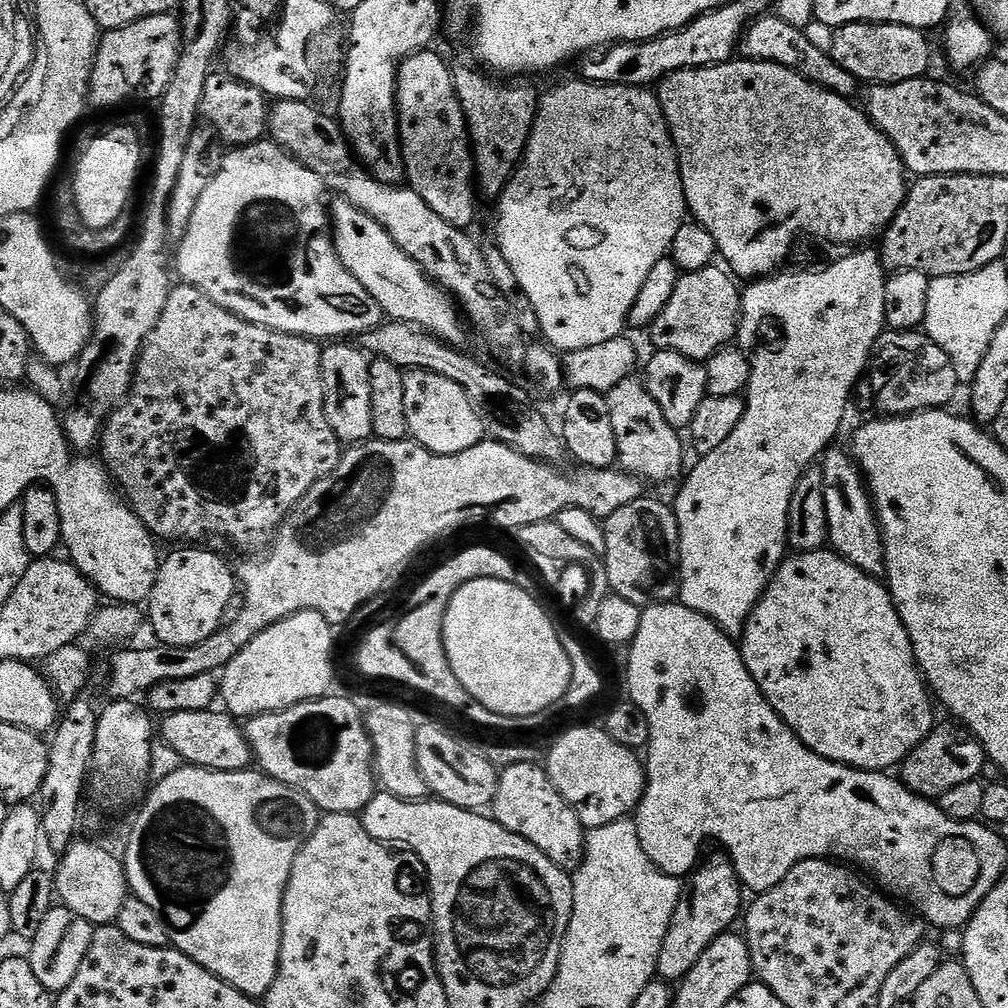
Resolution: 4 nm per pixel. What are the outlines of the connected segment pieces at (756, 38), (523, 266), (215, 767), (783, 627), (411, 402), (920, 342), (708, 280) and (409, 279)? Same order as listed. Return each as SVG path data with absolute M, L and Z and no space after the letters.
M774 14L759 16L749 24L740 38L738 52L745 60L761 60L786 66L786 70L794 70L794 74L839 96L855 97L855 92L862 88L861 81L856 80L854 74L850 74L850 70L845 70L843 66L838 66L838 62L834 62L831 52L818 50L818 46L810 43L810 38L806 38L803 28L790 26Z
M583 78L575 79L569 84L560 84L553 92L548 92L545 96L543 93L539 97L536 121L532 123L532 133L528 136L524 155L521 156L508 185L504 187L504 192L498 197L500 217L496 220L494 237L494 243L510 264L518 286L530 300L534 313L537 314L540 323L539 335L560 354L589 349L590 346L601 345L602 342L609 342L610 339L622 336L628 328L630 306L634 306L634 298L638 298L642 282L646 282L650 270L654 270L654 266L658 266L658 262L671 253L674 234L678 234L689 215L688 203L682 190L680 159L676 157L676 144L672 140L672 131L669 130L664 117L659 95L648 88L631 88L621 84L591 84Z
M209 710L207 712L179 712L163 717L158 724L158 736L161 741L174 748L185 765L194 768L209 768L212 772L243 772L253 763L252 748L243 727L227 711Z
M796 552L784 559L780 563L780 569L772 575L772 581L769 582L762 598L748 615L744 635L739 637L738 647L746 662L746 670L750 670L754 682L758 682L762 694L770 702L772 709L784 719L788 729L814 754L832 760L835 764L844 764L847 768L861 768L863 772L888 772L903 764L905 758L930 735L938 723L938 717L932 713L934 700L920 674L920 665L916 663L910 634L887 587L877 577L867 576L865 572L858 570L858 566L846 562L837 552Z
M408 372L404 381L408 435L427 452L439 456L457 456L485 439L482 422L478 422L478 414L474 406L470 406L470 398L466 398L458 382L450 382L450 378L429 372Z
M891 330L885 331L883 335L880 336L878 342L875 344L875 350L873 352L873 362L872 362L872 375L874 374L875 378L880 381L878 384L878 392L876 394L876 402L879 408L883 411L881 412L886 416L904 416L914 412L923 412L923 411L935 411L947 407L956 396L958 390L960 390L960 379L957 377L957 374L954 371L952 364L941 362L940 358L945 355L941 348L933 343L929 337L922 333L921 331L915 332L893 332Z
M719 267L681 275L678 286L674 286L674 295L670 297L670 302L666 302L666 310L658 314L651 326L653 349L677 352L691 360L703 362L710 359L719 348L729 347L737 339L742 288L723 267Z
M336 198L330 204L330 235L338 258L358 282L380 304L389 321L413 324L439 340L445 340L452 348L463 349L470 337L469 329L458 311L458 305L443 288L428 279L428 275L386 234L374 218L362 214L348 200Z

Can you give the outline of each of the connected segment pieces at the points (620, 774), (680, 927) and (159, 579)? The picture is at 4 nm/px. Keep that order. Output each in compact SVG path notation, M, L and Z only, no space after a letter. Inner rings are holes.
M603 727L596 728L572 728L565 736L556 740L556 745L548 752L548 764L546 771L552 784L562 794L562 798L572 807L574 814L582 822L586 830L598 826L610 826L614 822L631 817L644 797L644 786L646 783L646 768L635 751L626 746L618 746L614 738L610 738L604 732Z
M719 855L710 857L708 861L705 859L683 885L680 901L666 930L666 938L662 942L656 963L656 976L665 982L679 982L686 974L690 974L690 970L694 970L694 962L698 962L705 950L729 931L733 927L732 923L735 920L737 923L741 915L740 879L727 855Z
M180 546L160 562L160 569L154 582L154 590L146 601L146 616L152 619L152 632L161 645L170 647L190 647L214 634L221 627L222 610L230 596L238 590L238 580L228 569L228 564L220 556L207 552L204 546Z

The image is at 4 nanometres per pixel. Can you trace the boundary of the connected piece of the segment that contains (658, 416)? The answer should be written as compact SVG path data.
M631 374L624 381L618 382L606 395L610 422L614 425L614 442L618 446L619 467L649 485L668 484L676 475L679 477L680 467L684 464L685 441L681 433L672 428L670 422L666 422L662 406L654 402L643 379Z

